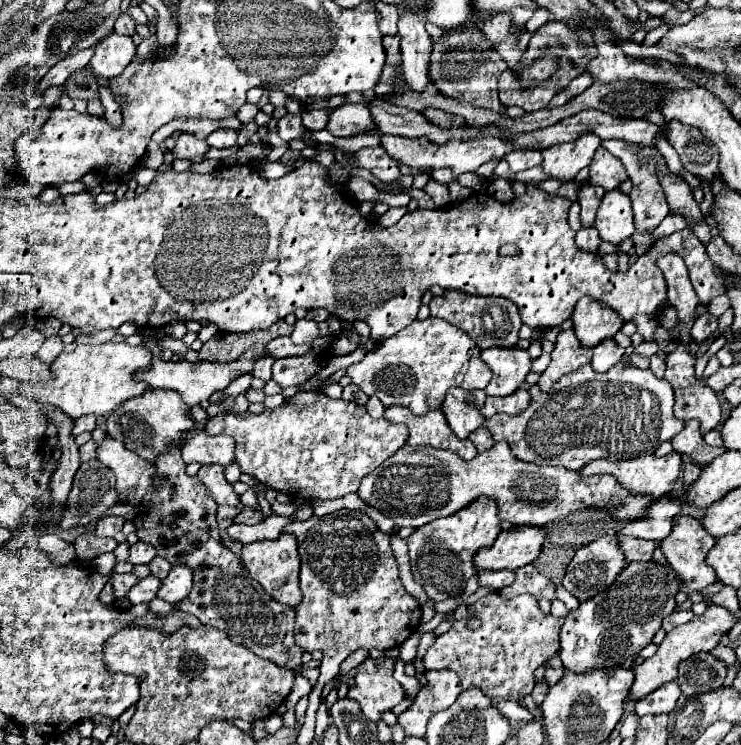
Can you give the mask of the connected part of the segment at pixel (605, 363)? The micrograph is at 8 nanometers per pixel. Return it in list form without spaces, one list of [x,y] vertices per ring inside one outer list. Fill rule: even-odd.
[[[606,339],[600,345],[594,347],[594,357],[592,357],[592,369],[594,371],[608,371],[612,365],[616,365],[624,355],[624,349],[616,345],[614,339]]]

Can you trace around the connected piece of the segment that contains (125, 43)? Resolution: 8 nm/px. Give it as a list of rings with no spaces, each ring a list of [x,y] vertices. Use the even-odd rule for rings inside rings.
[[[110,33],[96,47],[96,55],[90,61],[90,67],[98,77],[110,81],[118,77],[128,67],[128,63],[132,63],[134,55],[136,55],[136,45],[132,37]]]

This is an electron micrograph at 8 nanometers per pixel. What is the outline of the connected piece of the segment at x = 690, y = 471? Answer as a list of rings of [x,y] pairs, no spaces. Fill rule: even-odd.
[[[686,463],[684,465],[684,485],[690,487],[698,477],[700,477],[700,467],[698,465],[692,465],[692,463]]]

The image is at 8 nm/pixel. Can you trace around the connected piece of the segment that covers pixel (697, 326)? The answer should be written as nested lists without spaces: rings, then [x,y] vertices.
[[[704,313],[704,315],[700,315],[700,317],[694,321],[690,333],[692,333],[694,341],[702,343],[702,341],[706,341],[706,337],[708,337],[710,333],[716,331],[716,327],[718,327],[718,319],[712,317],[710,313]]]

